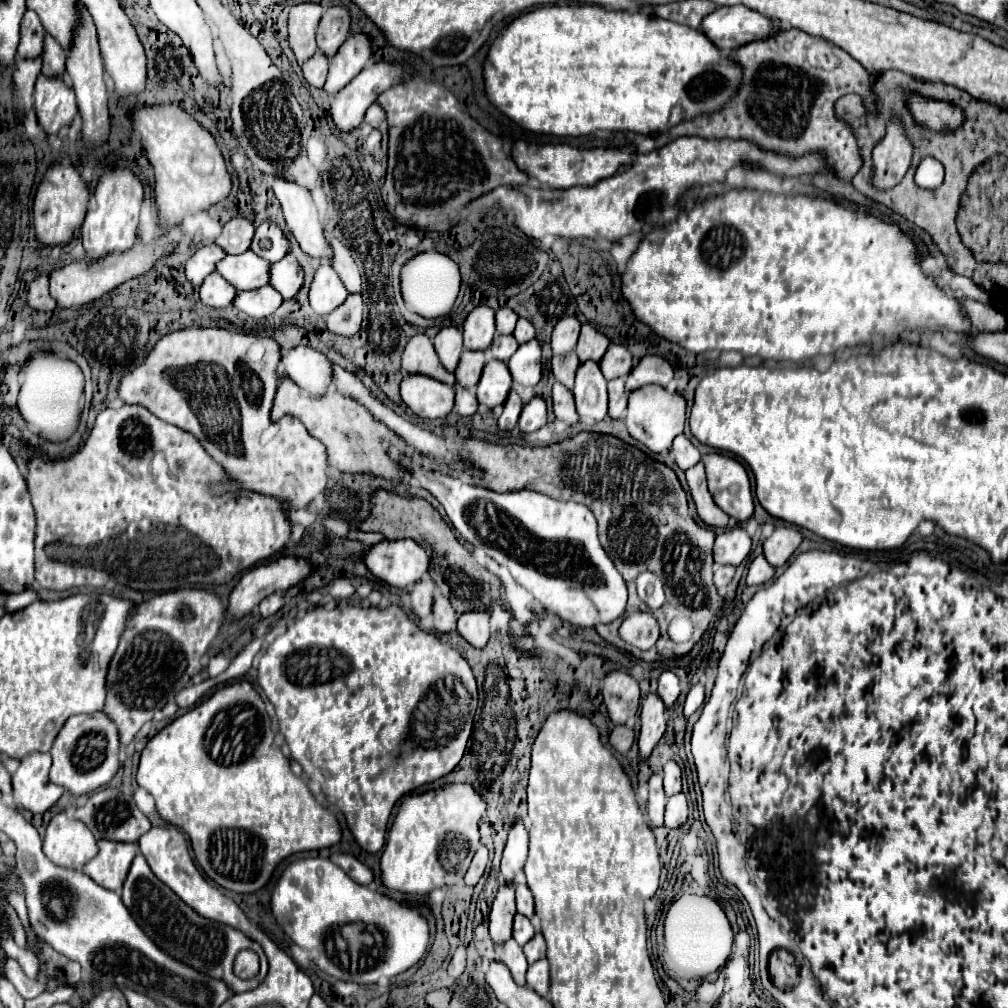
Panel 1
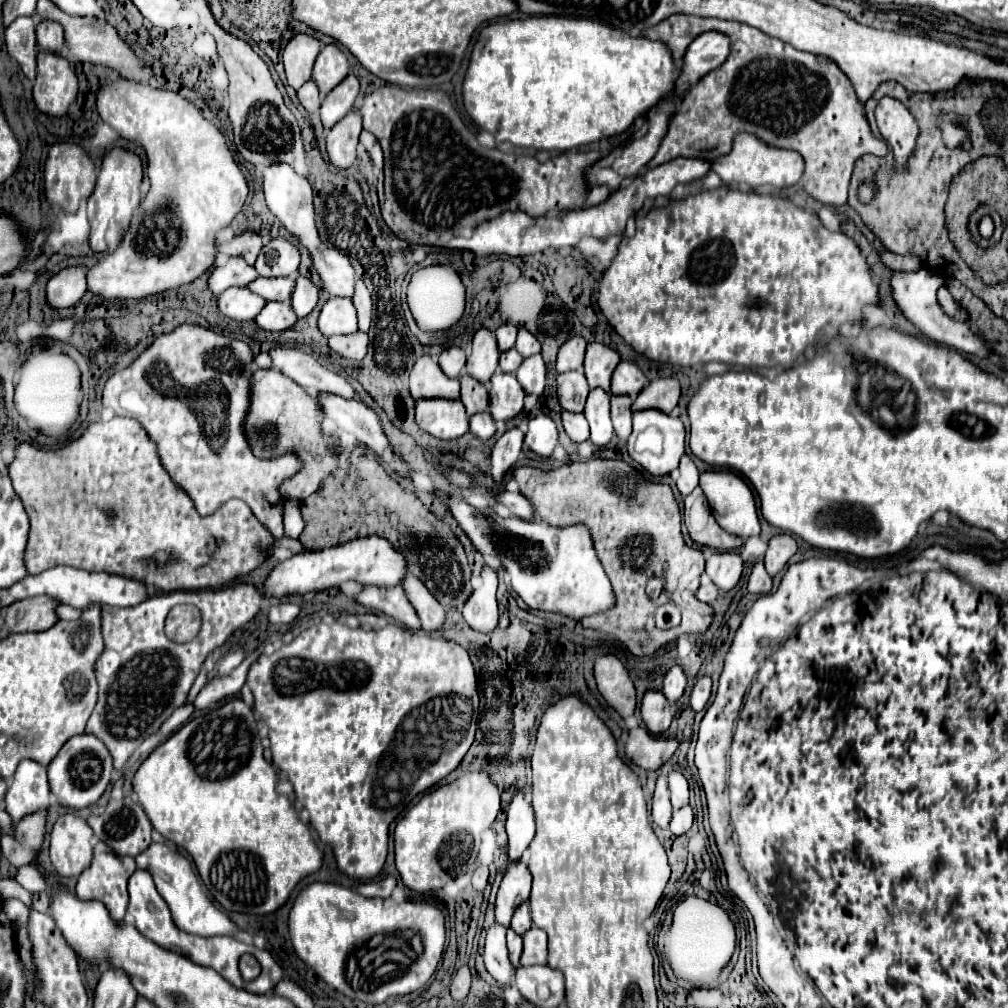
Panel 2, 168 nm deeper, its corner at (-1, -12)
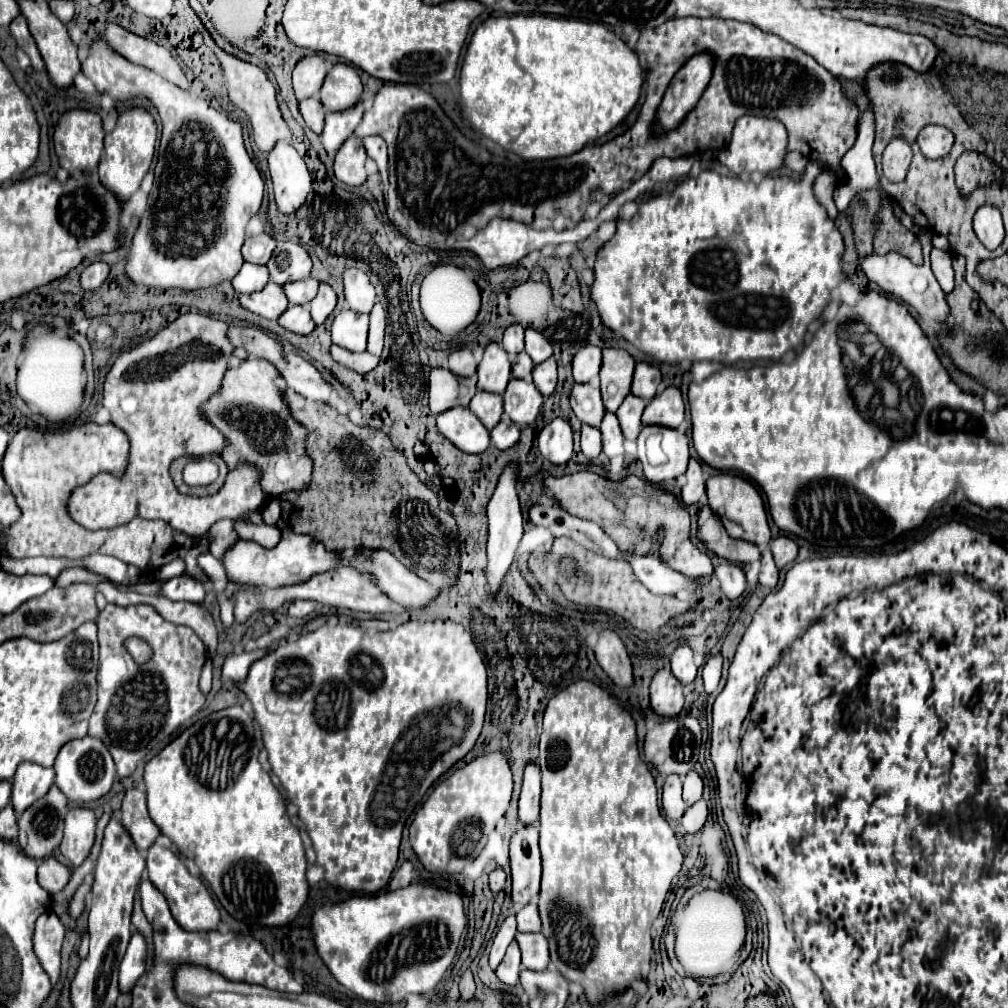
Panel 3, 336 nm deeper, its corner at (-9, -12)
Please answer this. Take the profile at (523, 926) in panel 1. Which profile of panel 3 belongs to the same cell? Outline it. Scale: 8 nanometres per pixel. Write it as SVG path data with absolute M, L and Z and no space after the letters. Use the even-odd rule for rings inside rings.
M511 942L505 952L505 958L497 966L495 974L501 982L515 986L515 984L519 984L519 972L521 972L521 952L519 952L519 946L515 942Z

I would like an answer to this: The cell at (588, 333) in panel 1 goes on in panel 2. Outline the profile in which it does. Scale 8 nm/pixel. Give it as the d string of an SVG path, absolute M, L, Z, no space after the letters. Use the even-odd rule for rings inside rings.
M591 342L587 344L587 354L585 354L585 376L591 388L603 388L609 392L611 384L611 374L615 366L619 364L619 354L611 350L605 344Z

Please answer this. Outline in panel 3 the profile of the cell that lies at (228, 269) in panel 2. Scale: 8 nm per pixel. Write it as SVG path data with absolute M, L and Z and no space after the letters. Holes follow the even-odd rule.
M245 262L243 268L239 270L239 274L233 278L233 288L239 294L251 294L251 292L265 288L267 280L269 280L267 266L257 266L257 264Z

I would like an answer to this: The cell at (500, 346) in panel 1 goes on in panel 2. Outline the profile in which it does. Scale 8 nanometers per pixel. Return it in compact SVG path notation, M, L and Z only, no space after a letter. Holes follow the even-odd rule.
M511 348L509 352L501 352L499 368L501 368L503 372L515 372L515 370L519 368L519 364L521 364L521 362L523 362L521 354L519 354L515 348Z

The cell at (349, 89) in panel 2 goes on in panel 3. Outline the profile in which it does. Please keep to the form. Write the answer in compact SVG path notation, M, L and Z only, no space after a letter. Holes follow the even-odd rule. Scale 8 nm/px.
M361 104L345 110L345 112L329 112L327 114L321 142L329 156L335 156L335 152L341 148L341 144L353 136L357 124L361 122L361 116L363 116Z

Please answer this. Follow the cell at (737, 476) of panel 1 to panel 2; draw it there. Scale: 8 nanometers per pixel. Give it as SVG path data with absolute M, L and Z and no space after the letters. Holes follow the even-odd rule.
M709 470L709 472L703 472L701 480L699 480L699 486L701 486L701 490L705 492L705 496L709 500L709 508L713 512L717 524L725 532L735 534L739 538L757 536L761 532L753 492L749 490L749 486L735 472L729 472L729 470Z

